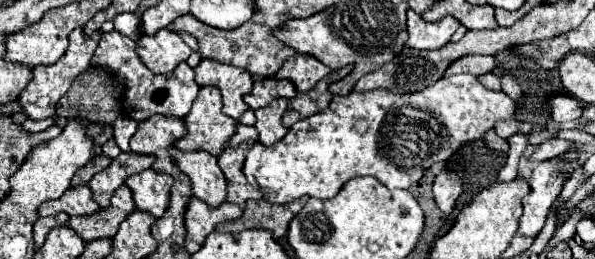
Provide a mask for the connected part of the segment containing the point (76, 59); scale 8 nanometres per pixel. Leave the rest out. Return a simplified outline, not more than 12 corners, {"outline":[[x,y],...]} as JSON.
{"outline":[[102,31],[70,35],[64,57],[36,67],[18,97],[28,119],[46,119],[90,67]]}

